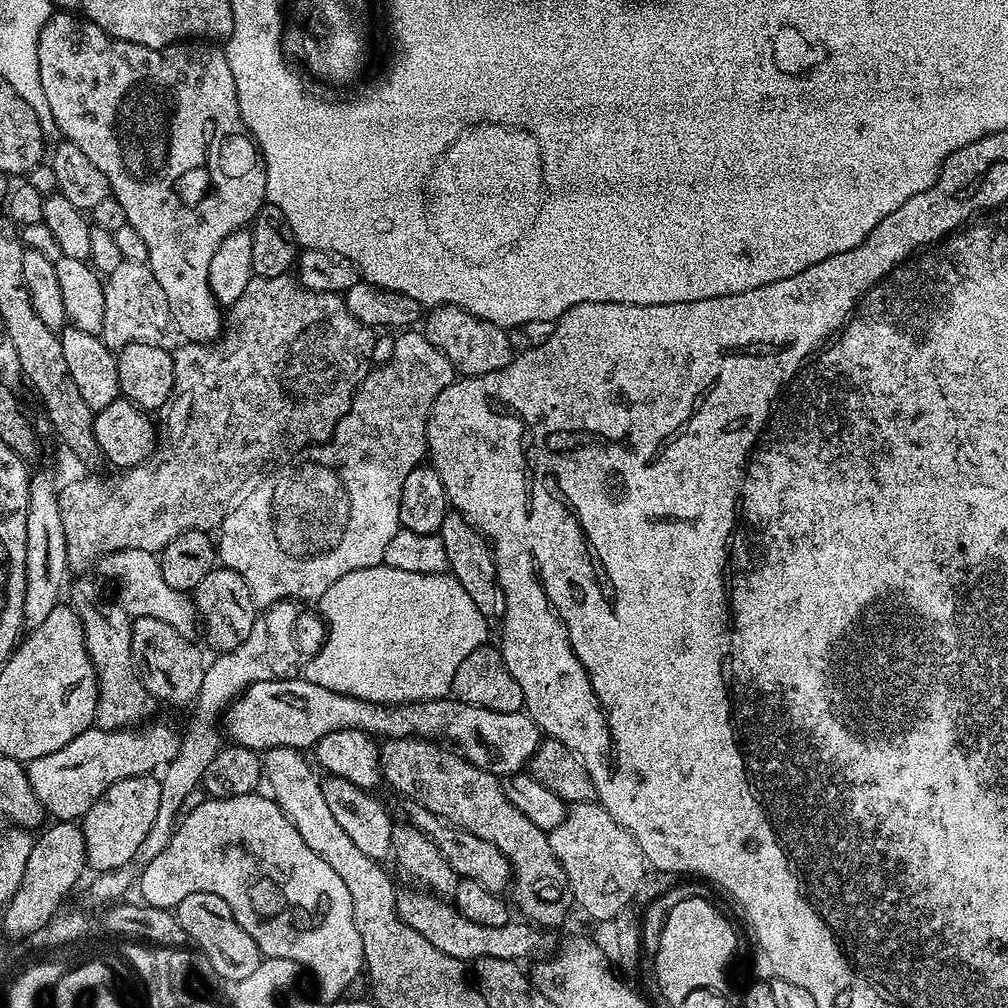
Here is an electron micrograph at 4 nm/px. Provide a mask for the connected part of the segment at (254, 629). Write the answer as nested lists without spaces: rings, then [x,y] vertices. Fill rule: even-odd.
[[[279,600],[272,603],[270,607],[263,609],[263,612],[256,618],[254,626],[251,627],[250,635],[242,642],[241,646],[236,647],[232,651],[223,652],[217,655],[213,663],[212,661],[205,667],[202,686],[200,686],[199,694],[194,703],[196,714],[191,720],[188,730],[184,730],[181,735],[179,754],[175,756],[171,763],[165,765],[160,776],[160,794],[157,817],[154,818],[154,823],[150,828],[150,832],[146,834],[145,841],[139,847],[137,859],[141,863],[148,863],[158,856],[166,848],[169,840],[172,838],[172,829],[177,823],[177,816],[183,809],[182,804],[186,798],[193,792],[194,788],[198,788],[204,779],[206,767],[210,766],[210,762],[214,760],[220,752],[223,745],[223,737],[216,726],[216,718],[227,709],[228,705],[244,692],[250,685],[258,681],[270,681],[285,679],[291,677],[302,660],[302,655],[295,642],[295,622],[300,613],[299,607],[295,601]]]

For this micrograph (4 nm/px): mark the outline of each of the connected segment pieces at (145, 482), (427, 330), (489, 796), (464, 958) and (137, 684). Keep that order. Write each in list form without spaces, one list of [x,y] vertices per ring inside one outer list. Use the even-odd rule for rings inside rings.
[[[285,274],[283,276],[253,276],[250,282],[246,282],[246,290],[242,290],[241,296],[238,297],[238,302],[234,302],[230,305],[230,312],[232,312],[232,317],[227,317],[226,328],[227,331],[223,333],[221,339],[210,343],[210,344],[194,344],[191,342],[181,343],[180,347],[172,352],[172,361],[174,362],[174,386],[172,387],[172,398],[168,401],[166,405],[166,411],[163,413],[164,425],[161,423],[158,428],[158,439],[156,441],[156,447],[151,449],[147,453],[148,456],[141,459],[133,468],[121,471],[120,476],[117,480],[99,480],[96,476],[88,476],[85,480],[72,480],[68,485],[61,487],[58,491],[58,511],[62,514],[62,530],[66,530],[66,554],[68,555],[68,567],[73,573],[84,574],[84,571],[88,568],[88,563],[99,561],[101,556],[108,556],[112,552],[117,552],[118,550],[146,550],[153,554],[159,553],[162,549],[168,545],[171,540],[178,538],[178,534],[182,534],[186,530],[198,530],[199,532],[208,532],[209,530],[219,529],[220,523],[224,520],[224,515],[227,514],[230,505],[233,503],[234,497],[241,491],[240,483],[247,478],[248,472],[252,472],[268,455],[271,454],[275,448],[296,448],[299,449],[301,446],[315,446],[318,444],[324,444],[327,440],[332,439],[334,430],[336,429],[336,424],[339,420],[348,413],[350,406],[352,405],[352,399],[356,397],[356,391],[360,389],[360,384],[366,379],[370,371],[370,358],[372,351],[374,350],[375,340],[377,338],[377,333],[371,328],[365,328],[363,324],[358,322],[358,318],[354,318],[348,312],[348,307],[344,301],[343,295],[337,293],[322,293],[322,292],[312,292],[310,289],[306,289],[297,282],[291,275]]]
[[[441,304],[433,307],[432,312],[422,324],[424,337],[442,354],[446,354],[448,361],[452,363],[453,369],[461,377],[485,376],[491,372],[497,372],[507,368],[514,359],[514,350],[510,346],[508,332],[503,328],[494,326],[466,310],[462,310],[453,304]]]
[[[403,736],[400,739],[385,739],[379,747],[380,775],[385,785],[389,784],[394,791],[409,796],[414,803],[421,804],[433,817],[490,842],[508,859],[508,865],[512,868],[510,900],[515,911],[517,908],[524,915],[521,917],[525,921],[544,929],[556,928],[567,918],[568,911],[574,908],[570,882],[566,878],[566,870],[562,870],[558,858],[554,858],[554,850],[550,850],[548,833],[534,826],[534,822],[530,822],[530,818],[526,818],[526,814],[522,814],[522,810],[518,810],[518,806],[514,806],[514,802],[506,798],[503,785],[497,777],[474,766],[465,756],[461,756],[451,747],[434,740]]]
[[[420,890],[412,891],[416,892],[397,891],[396,913],[402,918],[402,922],[406,922],[406,926],[418,930],[418,934],[422,934],[422,938],[426,938],[426,942],[430,942],[430,946],[438,946],[438,950],[442,950],[442,954],[450,954],[450,958],[461,962],[471,962],[478,958],[506,958],[507,960],[524,962],[527,956],[534,955],[540,948],[539,934],[541,935],[541,933],[531,923],[510,922],[506,926],[478,926],[478,922],[470,922],[462,913],[456,911],[447,899],[435,894],[425,894]]]
[[[84,578],[77,580],[80,581],[72,592],[70,604],[75,608],[76,615],[80,617],[80,625],[84,631],[84,645],[96,675],[95,727],[127,728],[143,725],[151,717],[148,715],[158,707],[158,704],[148,692],[141,673],[132,659],[133,617],[129,616],[128,611],[120,603],[107,604],[106,601],[100,600],[99,594],[84,581]]]

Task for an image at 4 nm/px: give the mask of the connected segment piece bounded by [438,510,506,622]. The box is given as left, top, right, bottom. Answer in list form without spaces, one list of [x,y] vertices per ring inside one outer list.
[[[450,510],[446,518],[442,518],[438,535],[442,546],[446,546],[447,571],[460,583],[462,590],[470,594],[474,606],[482,610],[484,617],[490,622],[503,621],[506,598],[502,586],[496,580],[496,563],[484,533],[479,532],[459,510]]]

